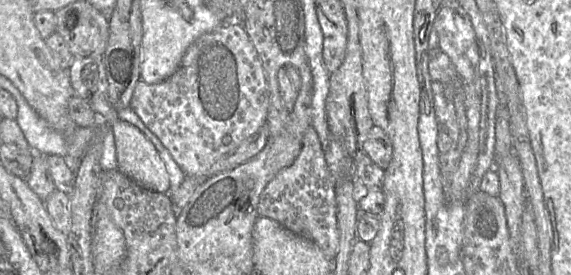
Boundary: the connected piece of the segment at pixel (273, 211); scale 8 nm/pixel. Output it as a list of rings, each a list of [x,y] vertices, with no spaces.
[[[308,127],[304,132],[300,152],[292,164],[281,169],[262,190],[257,214],[308,238],[320,248],[327,259],[334,259],[338,249],[334,178],[313,128]]]

